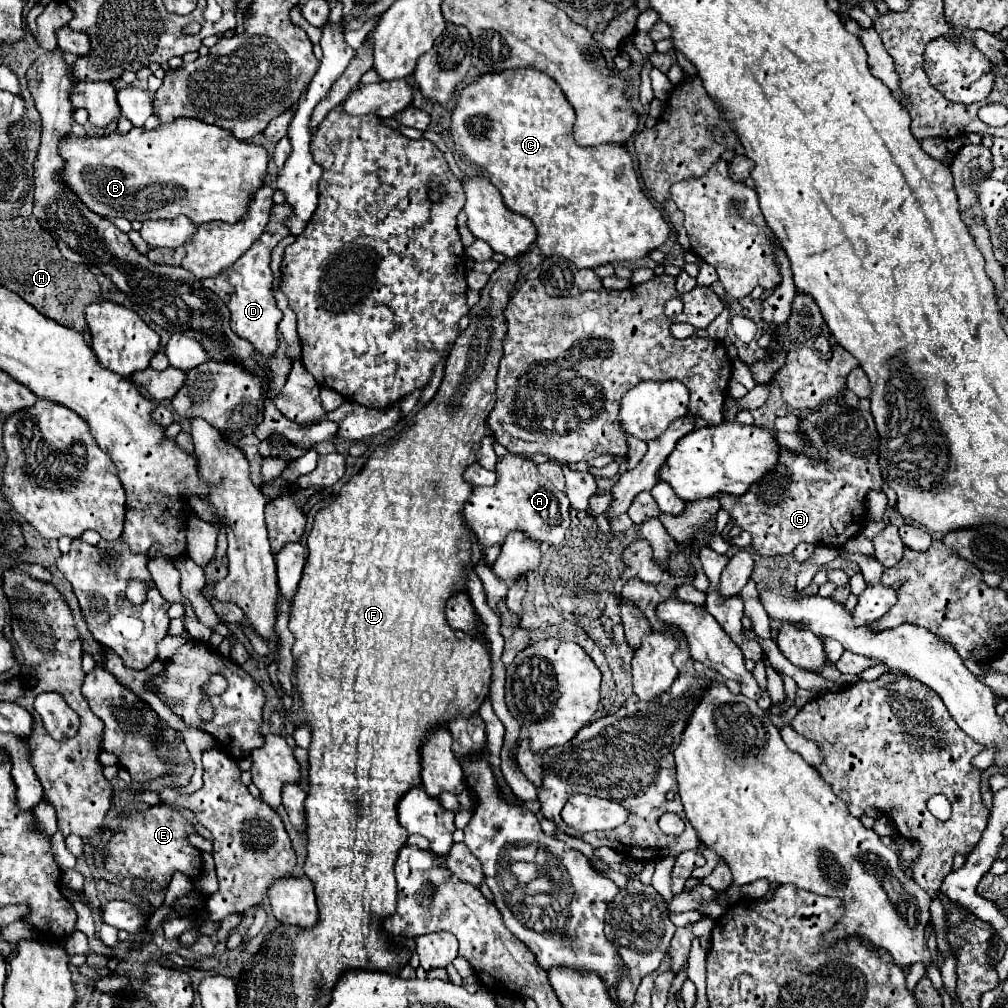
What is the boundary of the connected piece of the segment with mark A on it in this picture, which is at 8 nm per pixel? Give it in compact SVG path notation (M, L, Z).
M505 455L497 459L497 483L491 487L475 487L473 495L465 505L465 521L475 531L479 543L487 549L493 545L503 545L509 533L521 531L541 545L559 545L565 531L571 525L569 511L571 505L567 495L559 491L551 481L539 475L537 465L521 455Z

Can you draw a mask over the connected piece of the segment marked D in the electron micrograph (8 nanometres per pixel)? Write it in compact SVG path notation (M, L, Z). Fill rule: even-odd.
M281 203L281 205L273 205L271 207L271 219L263 231L263 235L251 245L251 249L241 255L231 267L227 267L225 271L221 271L217 277L213 279L203 279L201 283L211 289L213 293L217 293L223 303L229 307L231 311L231 329L251 341L255 345L255 349L259 349L265 357L273 355L275 349L277 349L277 325L283 317L283 313L279 311L277 303L275 303L275 297L273 297L273 291L271 291L271 285L273 285L273 273L271 273L271 251L275 249L275 245L289 235L289 229L287 229L287 221L291 219L293 215L293 209L291 205L287 203Z

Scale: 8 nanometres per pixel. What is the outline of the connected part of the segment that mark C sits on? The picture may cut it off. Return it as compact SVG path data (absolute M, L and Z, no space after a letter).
M511 69L487 73L459 93L457 107L453 109L451 137L455 149L465 153L479 167L481 175L499 189L503 203L533 221L543 255L563 255L579 269L641 261L667 241L671 229L663 213L641 191L629 151L615 143L581 147L573 139L573 123L575 111L551 77L537 69Z

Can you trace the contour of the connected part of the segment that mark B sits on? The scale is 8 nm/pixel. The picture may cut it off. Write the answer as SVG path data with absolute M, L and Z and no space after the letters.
M175 119L173 123L167 123L165 127L159 125L157 129L145 131L139 127L133 127L129 133L119 135L119 133L111 133L109 137L67 137L61 141L59 145L59 153L65 159L65 169L63 169L63 179L65 183L79 195L79 199L97 215L101 217L125 217L129 221L147 221L147 219L175 219L179 215L189 217L195 225L199 223L207 223L207 221L225 221L225 223L239 223L247 217L247 209L253 201L253 195L263 187L265 177L267 177L267 163L269 163L269 155L267 149L255 143L247 143L247 141L239 141L237 137L231 137L231 133L227 133L227 129L219 129L215 125L207 125L199 119Z

